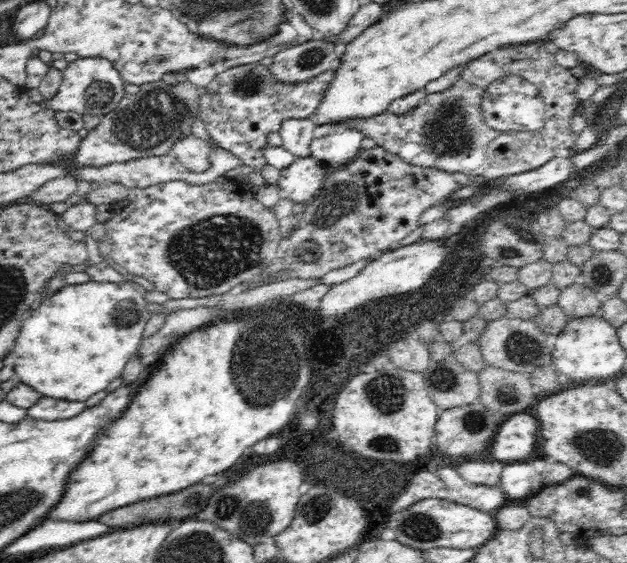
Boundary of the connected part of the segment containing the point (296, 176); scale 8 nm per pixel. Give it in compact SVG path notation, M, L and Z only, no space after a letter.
M312 154L295 156L291 165L280 169L277 183L283 189L284 196L295 203L311 201L322 190L330 172L329 167Z

